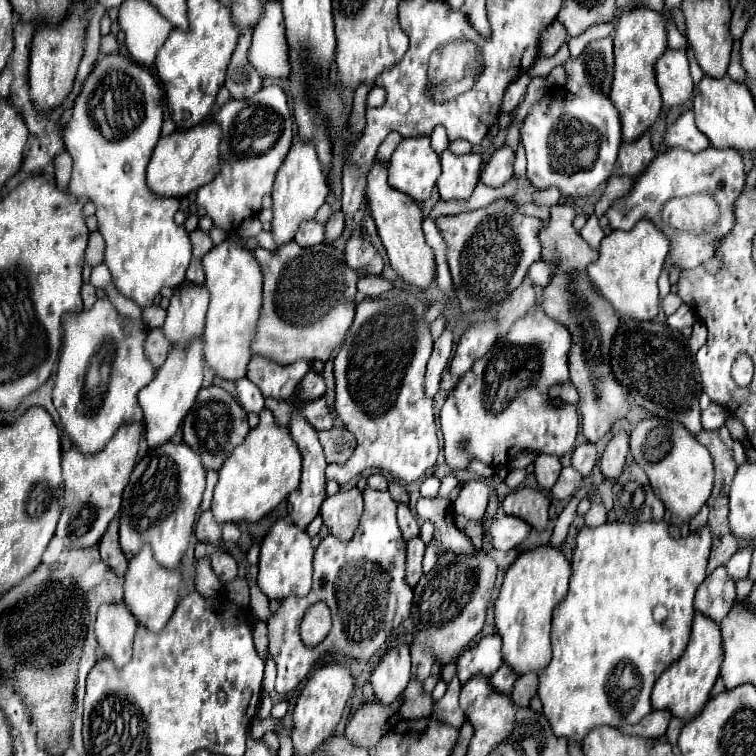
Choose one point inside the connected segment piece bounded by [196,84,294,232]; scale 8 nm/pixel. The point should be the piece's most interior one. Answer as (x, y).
(256, 136)

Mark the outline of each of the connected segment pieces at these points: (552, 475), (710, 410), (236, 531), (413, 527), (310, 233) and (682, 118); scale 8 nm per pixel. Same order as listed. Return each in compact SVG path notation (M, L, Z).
M536 456L534 460L534 474L536 474L536 480L538 480L538 486L548 492L552 488L552 484L556 484L556 478L560 476L560 458L558 456Z
M710 404L704 412L702 412L702 428L704 430L720 430L726 422L724 412L720 410L718 404Z
M224 524L222 526L222 540L226 544L238 544L238 540L240 540L240 528L236 524Z
M398 504L398 524L400 524L404 540L412 540L420 534L418 520L416 520L416 516L412 516L412 512L406 504Z
M316 220L304 222L304 226L300 226L294 238L294 242L298 242L300 246L316 246L322 240L324 240L324 226L318 224Z
M686 110L682 112L666 130L664 130L664 142L668 148L684 148L690 152L700 152L704 148L710 146L710 140L706 138L706 134L702 134L698 130L698 126L694 124L694 112Z

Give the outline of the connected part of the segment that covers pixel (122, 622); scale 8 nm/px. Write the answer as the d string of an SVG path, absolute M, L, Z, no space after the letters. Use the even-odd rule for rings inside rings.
M104 604L96 618L96 642L106 658L110 658L116 668L122 668L132 654L132 640L138 628L136 618L128 614L124 604Z

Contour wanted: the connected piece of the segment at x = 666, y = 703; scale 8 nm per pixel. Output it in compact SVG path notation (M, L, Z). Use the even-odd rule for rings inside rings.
M696 612L686 652L682 654L682 658L678 662L674 662L658 678L658 682L652 690L652 706L656 710L668 710L672 716L682 718L686 722L692 720L694 716L698 716L702 712L704 704L708 702L710 690L720 672L720 664L722 664L722 638L720 638L718 624L712 622L710 618L706 618L704 614Z

